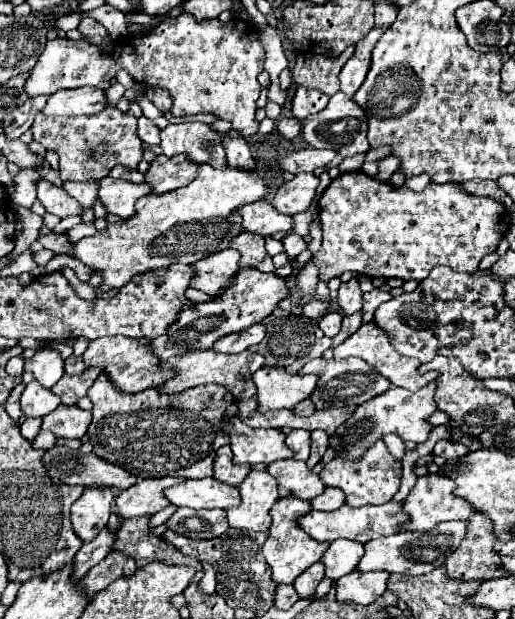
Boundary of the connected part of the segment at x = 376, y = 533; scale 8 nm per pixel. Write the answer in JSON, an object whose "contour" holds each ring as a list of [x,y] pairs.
{"contour":[[[392,501],[392,503],[378,505],[378,507],[358,507],[358,509],[344,505],[344,507],[330,511],[330,513],[310,511],[308,515],[304,515],[304,519],[300,519],[300,527],[316,541],[334,541],[338,537],[344,537],[344,539],[352,539],[358,543],[366,543],[366,541],[382,537],[382,535],[400,533],[402,525],[406,521],[408,521],[408,515],[402,511],[402,503]]]}

